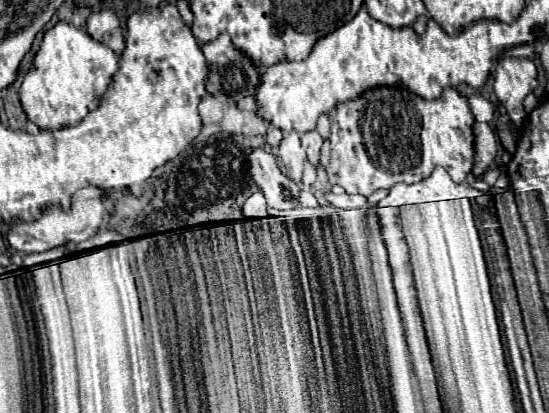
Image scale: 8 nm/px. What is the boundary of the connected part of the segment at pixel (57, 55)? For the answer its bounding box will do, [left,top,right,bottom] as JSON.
[18,21,118,131]

